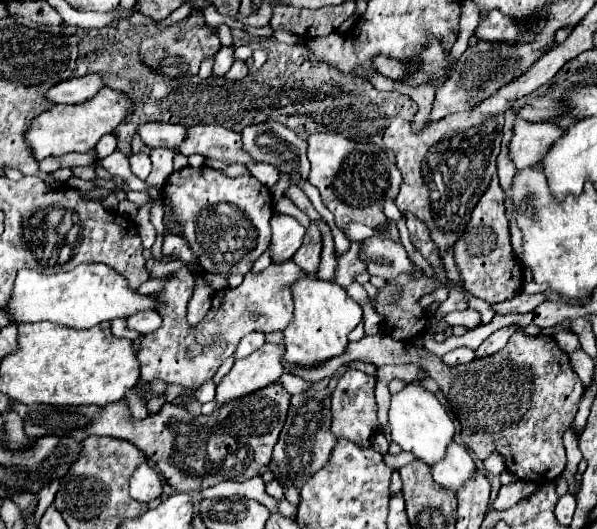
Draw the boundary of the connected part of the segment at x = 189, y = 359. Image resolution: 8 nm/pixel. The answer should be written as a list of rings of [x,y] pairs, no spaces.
[[[291,260],[271,264],[257,274],[249,272],[237,288],[227,288],[221,294],[215,292],[211,310],[207,312],[203,322],[191,328],[187,324],[186,311],[194,288],[194,277],[186,268],[176,271],[175,282],[171,278],[157,294],[165,302],[165,306],[157,310],[163,316],[161,328],[140,337],[141,350],[137,354],[137,360],[141,362],[141,380],[161,378],[169,384],[199,388],[203,382],[215,376],[221,362],[235,352],[239,340],[247,332],[277,332],[285,330],[293,322],[291,286],[301,276],[305,276],[305,272],[301,272]]]

